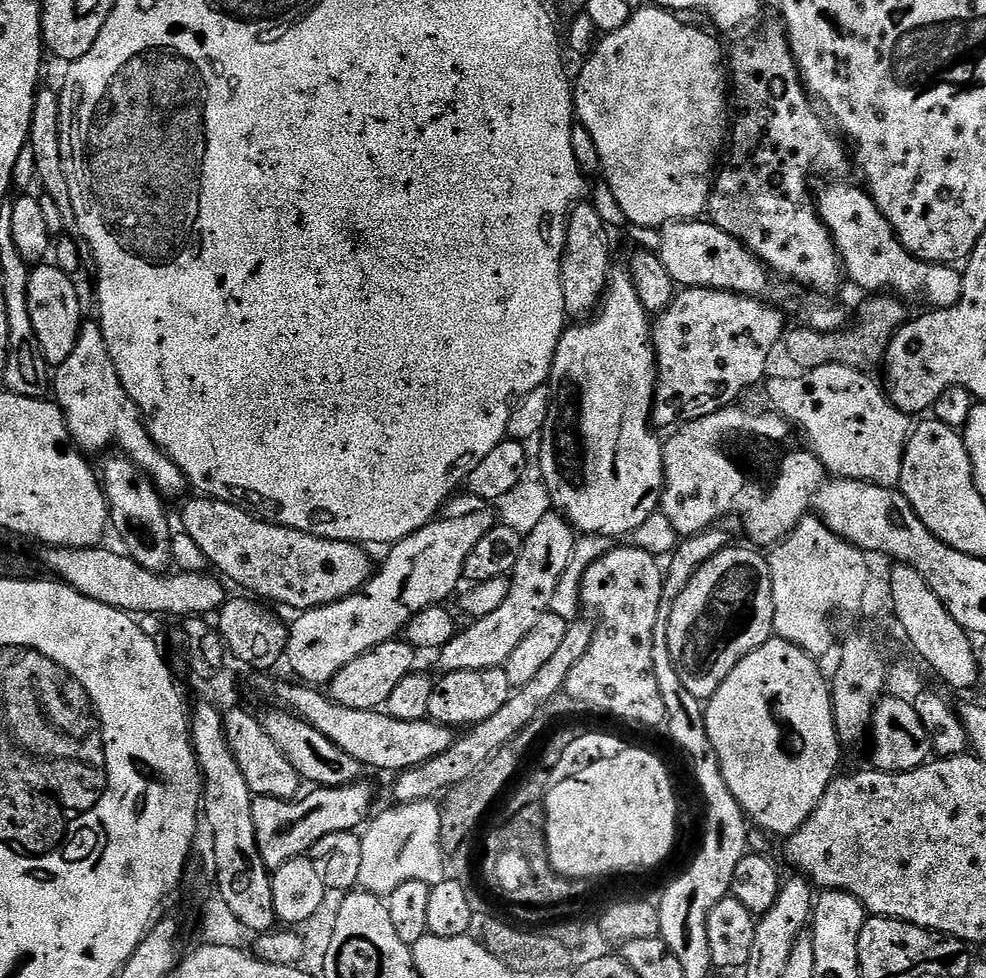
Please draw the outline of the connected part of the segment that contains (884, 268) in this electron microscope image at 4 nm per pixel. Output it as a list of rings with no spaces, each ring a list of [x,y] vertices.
[[[836,178],[815,189],[814,203],[820,220],[832,235],[842,272],[868,294],[891,294],[905,301],[921,300],[929,309],[949,308],[962,298],[964,278],[959,267],[950,264],[927,264],[910,255],[892,231],[890,222],[878,210],[863,187],[843,184]]]

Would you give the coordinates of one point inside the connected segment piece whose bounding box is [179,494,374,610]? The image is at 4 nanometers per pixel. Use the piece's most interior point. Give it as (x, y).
(290, 567)

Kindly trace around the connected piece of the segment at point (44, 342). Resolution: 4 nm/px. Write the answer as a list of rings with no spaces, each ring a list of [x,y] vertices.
[[[52,262],[41,263],[33,267],[28,274],[30,322],[34,322],[34,334],[38,338],[38,346],[44,355],[44,361],[49,366],[58,366],[66,362],[66,358],[74,354],[74,346],[78,342],[82,317],[80,317],[80,296],[76,293],[76,282]]]

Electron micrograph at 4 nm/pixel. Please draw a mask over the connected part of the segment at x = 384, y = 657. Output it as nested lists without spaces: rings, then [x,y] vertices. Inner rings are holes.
[[[397,638],[380,643],[372,651],[356,656],[354,662],[342,666],[338,674],[330,682],[330,695],[334,702],[342,706],[350,706],[350,710],[370,710],[375,712],[387,705],[390,694],[402,678],[406,678],[417,667],[417,649],[407,639]]]

